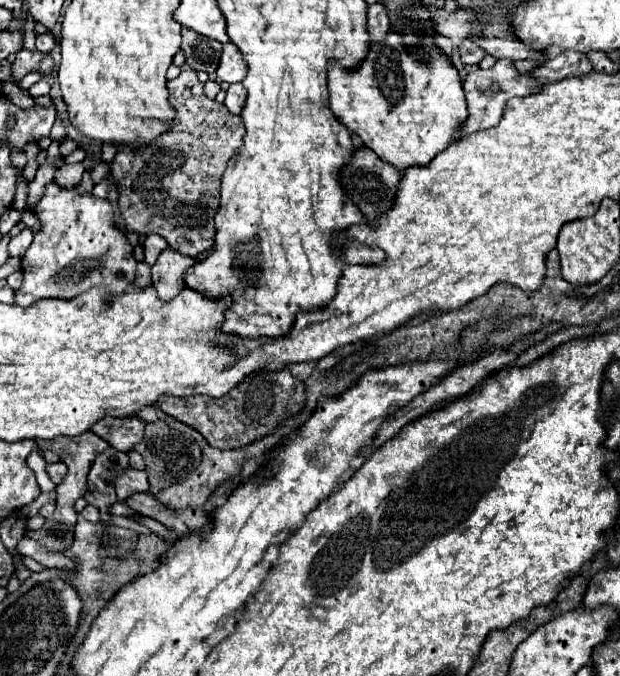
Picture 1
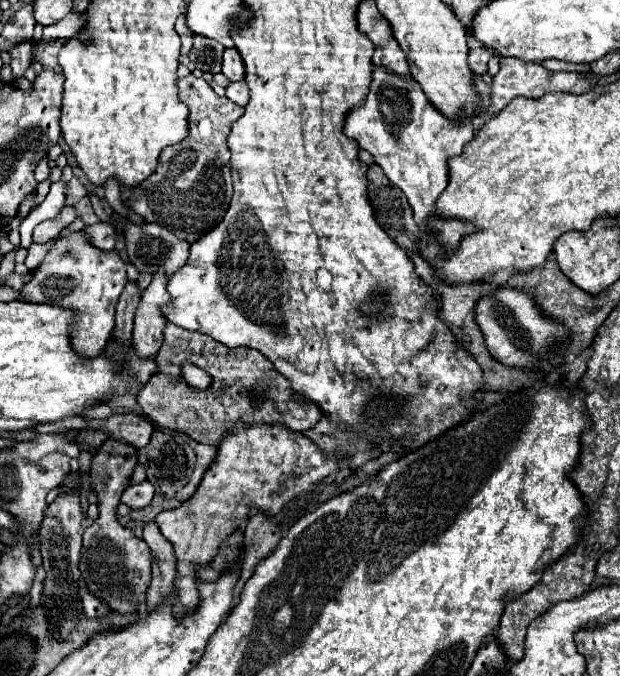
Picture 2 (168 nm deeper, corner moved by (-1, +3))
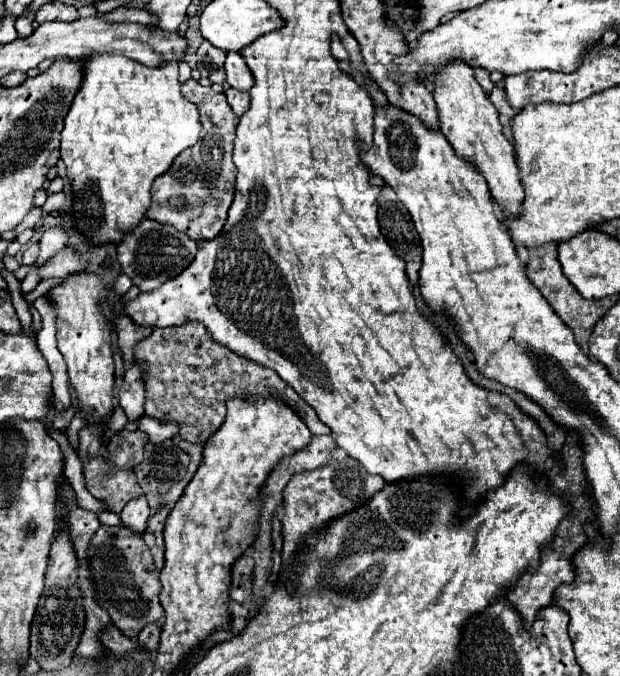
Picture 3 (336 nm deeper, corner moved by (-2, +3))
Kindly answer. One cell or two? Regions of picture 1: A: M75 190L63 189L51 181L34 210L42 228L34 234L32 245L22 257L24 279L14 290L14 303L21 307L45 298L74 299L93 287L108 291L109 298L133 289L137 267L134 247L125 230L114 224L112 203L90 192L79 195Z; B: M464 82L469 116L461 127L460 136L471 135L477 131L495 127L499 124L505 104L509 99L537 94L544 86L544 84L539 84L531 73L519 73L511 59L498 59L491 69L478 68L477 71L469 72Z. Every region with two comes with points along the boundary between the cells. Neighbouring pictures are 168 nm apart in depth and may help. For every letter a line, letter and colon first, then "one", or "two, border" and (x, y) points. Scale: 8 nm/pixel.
A: one
B: one

